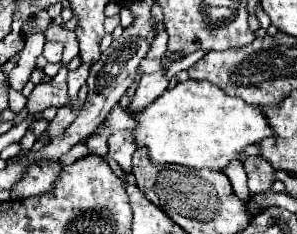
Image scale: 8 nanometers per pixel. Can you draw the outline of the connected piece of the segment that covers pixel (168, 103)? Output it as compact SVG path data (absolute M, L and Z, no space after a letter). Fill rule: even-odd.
M184 81L178 83L174 89L164 91L162 97L156 99L150 107L144 111L136 113L134 119L138 121L138 127L134 131L136 145L146 145L148 155L154 163L178 163L184 167L196 167L196 169L214 169L214 171L224 171L230 161L238 159L238 155L254 145L260 143L266 137L274 137L274 129L270 127L264 111L258 105L248 105L240 97L230 97L218 85L214 83L202 83L202 81Z

